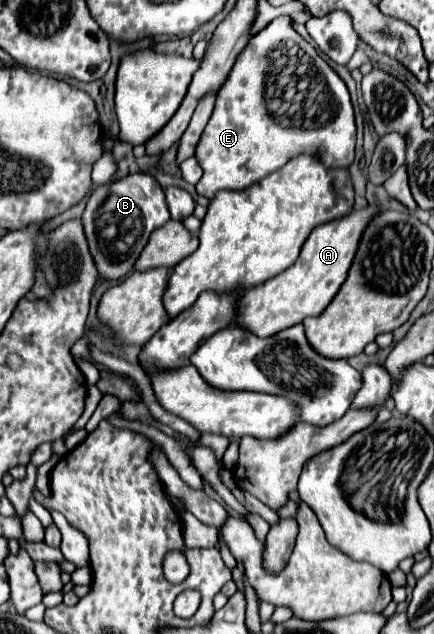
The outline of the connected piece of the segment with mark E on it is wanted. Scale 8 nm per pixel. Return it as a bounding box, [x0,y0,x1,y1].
[195,16,355,200]

